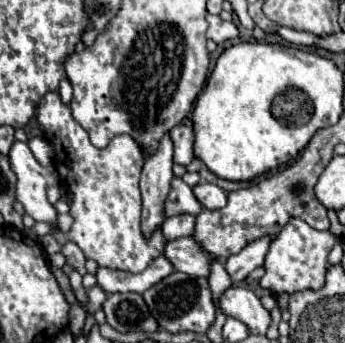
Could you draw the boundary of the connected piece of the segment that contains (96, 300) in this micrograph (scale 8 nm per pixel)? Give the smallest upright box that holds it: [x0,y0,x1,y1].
[86,286,106,314]

